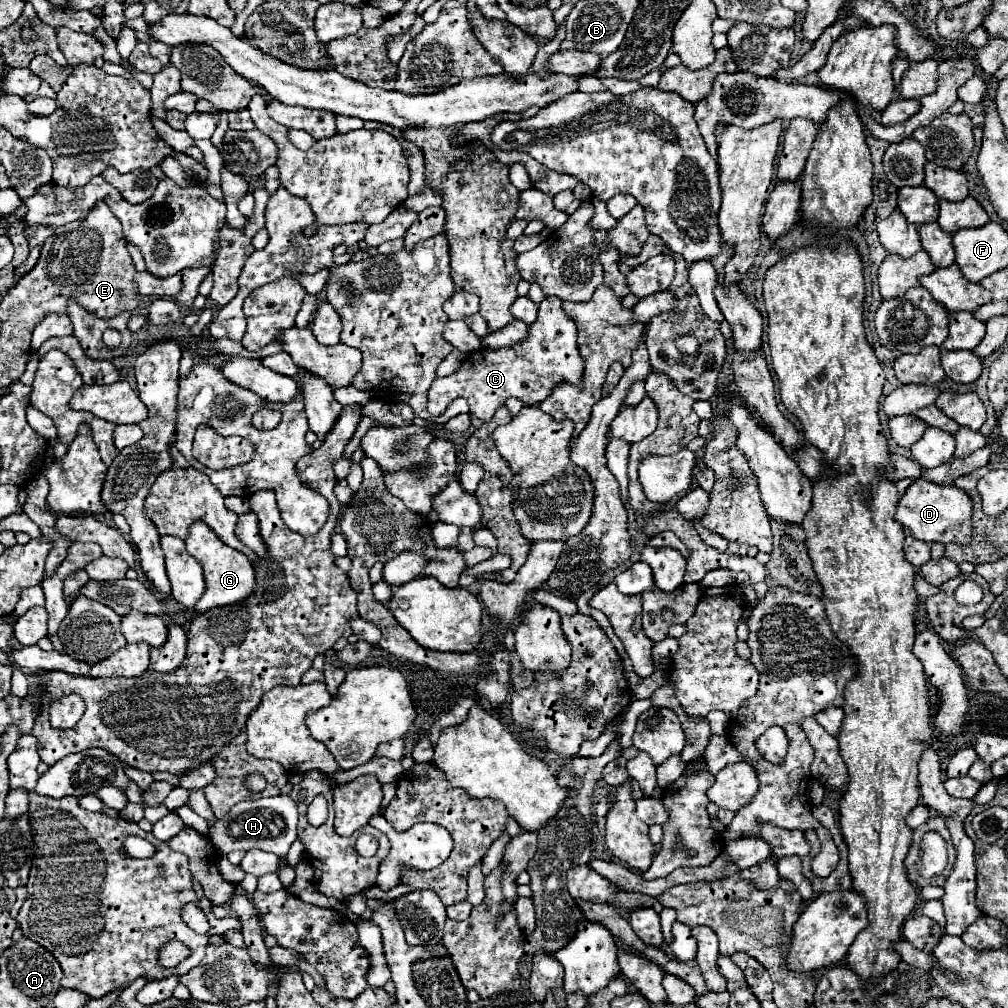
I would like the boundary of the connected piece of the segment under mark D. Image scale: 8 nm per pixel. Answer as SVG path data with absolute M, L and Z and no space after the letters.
M916 479L898 501L894 519L912 529L912 535L926 543L958 543L966 545L972 537L972 501L954 485L936 485Z

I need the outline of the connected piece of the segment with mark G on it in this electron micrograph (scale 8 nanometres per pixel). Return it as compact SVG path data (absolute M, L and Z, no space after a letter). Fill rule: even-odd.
M194 523L194 527L190 527L190 537L186 539L186 549L202 565L204 579L206 579L206 591L198 599L198 603L194 605L194 609L198 613L206 613L212 607L226 607L226 605L244 601L244 599L248 599L248 597L254 595L254 589L256 589L256 573L254 573L252 563L238 549L232 549L226 543L222 543L214 535L214 531L210 531L206 527L206 523Z

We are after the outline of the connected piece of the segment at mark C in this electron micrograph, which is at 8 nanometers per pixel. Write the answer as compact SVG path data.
M546 297L538 305L538 319L534 325L530 325L530 335L526 341L512 349L474 351L454 375L436 379L432 383L428 391L428 411L432 415L442 415L454 397L466 397L470 413L482 421L490 421L496 409L502 407L508 397L518 397L524 401L524 405L536 405L540 399L546 399L546 395L550 395L550 391L562 379L580 385L582 367L584 363L578 355L574 321L562 311L560 299Z

